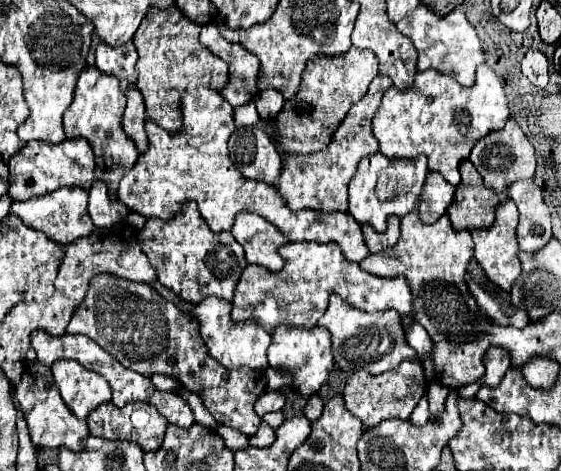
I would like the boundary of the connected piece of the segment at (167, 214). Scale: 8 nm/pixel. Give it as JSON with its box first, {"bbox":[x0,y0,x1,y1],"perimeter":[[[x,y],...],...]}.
{"bbox":[120,87,368,263],"perimeter":[[[206,87],[198,89],[197,95],[186,92],[182,95],[181,107],[182,131],[178,131],[174,135],[170,135],[168,131],[164,131],[156,123],[150,123],[150,121],[146,123],[146,133],[148,133],[148,141],[150,141],[148,151],[144,155],[140,155],[136,165],[120,181],[120,201],[124,205],[128,205],[130,211],[140,213],[146,219],[158,217],[162,221],[170,221],[180,213],[180,209],[186,201],[196,201],[202,219],[208,223],[208,227],[214,233],[230,231],[236,213],[254,211],[254,213],[260,213],[270,223],[274,223],[290,241],[318,241],[318,243],[336,241],[340,245],[342,253],[350,261],[356,261],[356,263],[368,255],[368,247],[364,243],[362,229],[360,229],[358,221],[354,217],[350,217],[350,213],[314,213],[314,211],[294,213],[288,209],[286,201],[282,201],[282,195],[276,191],[276,187],[266,185],[262,181],[250,181],[250,179],[242,177],[242,173],[234,167],[234,163],[230,161],[230,155],[228,155],[228,139],[236,129],[234,117],[232,117],[234,109],[230,107],[228,101],[222,99],[220,93],[206,89]]]}

